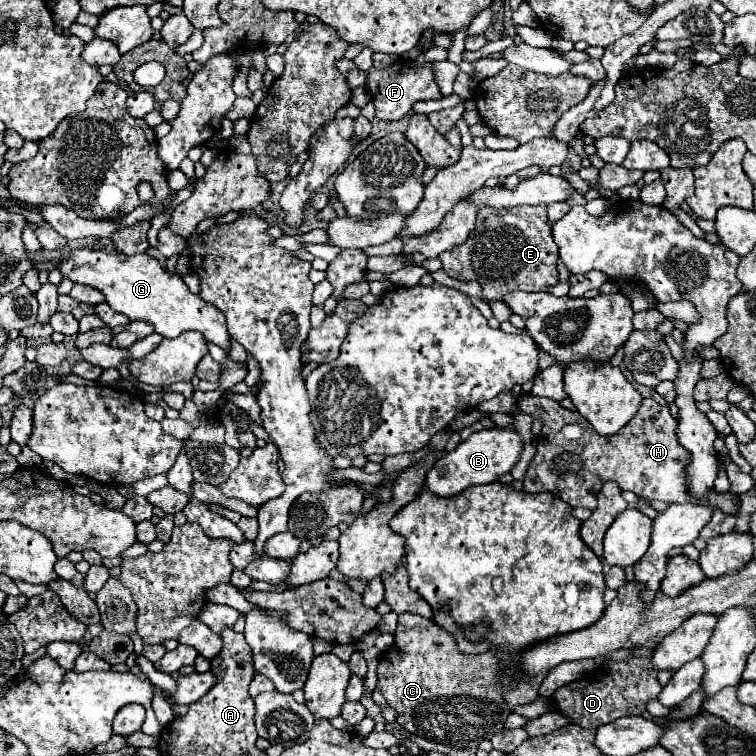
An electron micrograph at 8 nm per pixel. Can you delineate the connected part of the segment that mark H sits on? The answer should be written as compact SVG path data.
M523 394L517 406L521 412L545 422L541 434L537 436L537 454L523 480L525 492L553 492L573 508L579 506L591 510L591 500L595 500L601 486L613 480L621 490L631 490L645 500L693 500L685 484L685 464L689 462L689 452L685 452L677 440L677 420L671 416L667 406L661 406L651 398L643 400L629 424L613 436L593 432L591 424L579 412L565 410L559 402L549 398Z

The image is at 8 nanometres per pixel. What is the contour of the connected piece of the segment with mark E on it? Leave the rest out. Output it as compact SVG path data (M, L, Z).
M519 206L519 208L481 208L477 224L469 238L439 254L443 270L457 280L475 280L483 288L483 296L499 300L501 292L527 290L547 292L559 282L557 274L557 244L547 222L547 206Z

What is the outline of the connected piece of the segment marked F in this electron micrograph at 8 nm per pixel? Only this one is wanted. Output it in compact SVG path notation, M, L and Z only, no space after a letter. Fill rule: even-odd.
M393 60L389 68L383 68L383 70L379 68L367 70L365 88L371 94L371 100L375 104L375 116L379 120L401 120L407 112L411 112L417 100L439 100L441 98L431 64L412 66L408 60L404 63Z

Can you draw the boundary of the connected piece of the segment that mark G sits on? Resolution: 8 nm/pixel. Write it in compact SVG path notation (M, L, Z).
M77 248L67 258L61 258L57 262L57 268L63 278L69 278L75 284L97 288L113 310L125 314L129 320L141 320L151 324L155 332L163 338L177 338L185 330L197 330L207 342L213 342L223 350L231 348L225 316L221 316L221 312L207 304L201 296L191 294L179 276L171 276L159 264L159 260L147 252L127 256L107 254L103 250Z

